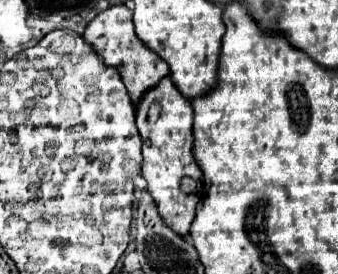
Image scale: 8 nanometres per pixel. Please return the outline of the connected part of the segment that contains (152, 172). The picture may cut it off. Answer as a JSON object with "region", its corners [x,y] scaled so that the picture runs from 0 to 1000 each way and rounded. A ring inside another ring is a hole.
{"region":[[[500,281],[476,288],[470,310],[429,339],[429,354],[405,383],[405,464],[423,507],[423,617],[417,639],[435,661],[435,697],[459,726],[464,770],[494,828],[506,828],[524,858],[559,858],[559,828],[577,799],[577,755],[589,741],[589,712],[553,712],[536,697],[536,653],[565,646],[583,668],[601,661],[601,631],[571,580],[571,398],[553,361],[518,325]],[[453,369],[476,376],[476,412],[459,449],[435,442],[435,412]]]}

